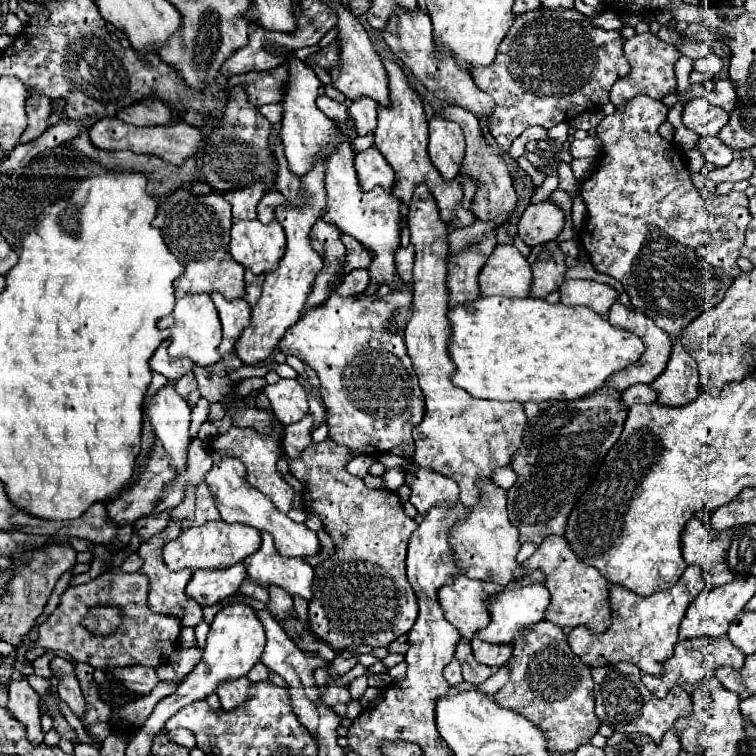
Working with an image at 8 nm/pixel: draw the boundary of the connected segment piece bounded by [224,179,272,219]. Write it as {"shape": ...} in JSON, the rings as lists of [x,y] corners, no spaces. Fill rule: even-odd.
{"shape":[[[260,179],[250,187],[224,193],[224,199],[230,205],[234,205],[234,211],[232,211],[234,219],[256,219],[256,205],[270,191],[270,187],[272,183],[266,183],[264,179]]]}

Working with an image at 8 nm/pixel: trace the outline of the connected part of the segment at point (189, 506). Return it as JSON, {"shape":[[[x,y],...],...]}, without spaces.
{"shape":[[[189,485],[185,490],[185,496],[182,502],[170,511],[170,515],[174,517],[174,519],[178,519],[178,521],[180,521],[180,525],[182,525],[182,521],[184,521],[184,519],[194,515],[195,490],[196,486]]]}

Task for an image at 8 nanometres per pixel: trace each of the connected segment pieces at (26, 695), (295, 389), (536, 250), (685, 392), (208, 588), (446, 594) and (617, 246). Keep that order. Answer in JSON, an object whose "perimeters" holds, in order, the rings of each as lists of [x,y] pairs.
{"perimeters":[[[[22,675],[20,681],[10,681],[10,701],[8,709],[10,713],[26,725],[28,739],[32,743],[40,743],[44,739],[42,727],[40,727],[40,697],[30,687],[28,677]]],[[[280,379],[274,385],[266,385],[264,393],[270,399],[272,411],[282,425],[296,423],[308,413],[306,391],[298,379]]],[[[558,241],[534,245],[528,255],[528,263],[534,273],[534,279],[532,279],[534,297],[546,297],[548,293],[556,291],[564,283],[568,265]]],[[[680,341],[674,343],[670,361],[664,373],[652,383],[652,387],[658,391],[658,403],[670,407],[686,405],[698,395],[698,363],[692,359],[692,355],[686,353]]],[[[244,563],[224,567],[218,571],[196,571],[186,587],[186,593],[194,597],[202,607],[220,603],[224,597],[238,593],[240,583],[246,579]]],[[[466,575],[456,577],[454,583],[444,585],[438,591],[438,601],[444,609],[446,619],[460,631],[460,635],[464,635],[466,639],[472,639],[472,635],[480,629],[484,629],[490,623],[490,615],[488,615],[488,595],[482,587],[482,581],[478,579],[470,579]]],[[[638,95],[636,99],[630,99],[624,109],[616,109],[612,115],[604,117],[600,121],[596,131],[598,131],[598,137],[602,141],[602,155],[600,155],[594,171],[586,177],[586,181],[582,181],[582,187],[580,187],[580,195],[582,195],[582,199],[586,203],[586,211],[588,211],[586,223],[580,231],[580,243],[588,251],[592,265],[598,273],[606,273],[606,275],[614,277],[616,281],[620,281],[624,285],[628,297],[630,297],[630,303],[634,303],[634,307],[638,311],[642,311],[644,315],[648,315],[658,327],[668,331],[668,335],[672,339],[678,339],[682,335],[684,327],[688,327],[696,317],[700,317],[708,309],[716,307],[724,299],[728,287],[732,285],[732,279],[736,279],[736,275],[740,275],[740,267],[736,265],[736,259],[738,259],[740,249],[744,245],[744,233],[746,233],[746,227],[750,223],[750,213],[748,213],[748,197],[744,193],[738,193],[738,191],[730,191],[728,195],[714,193],[713,197],[709,199],[704,199],[700,195],[700,191],[694,187],[694,183],[690,179],[690,171],[680,161],[680,159],[684,159],[682,151],[676,145],[662,139],[660,133],[658,133],[658,127],[666,121],[666,115],[668,115],[668,107],[664,103],[660,103],[656,99],[648,99],[646,95]]]]}

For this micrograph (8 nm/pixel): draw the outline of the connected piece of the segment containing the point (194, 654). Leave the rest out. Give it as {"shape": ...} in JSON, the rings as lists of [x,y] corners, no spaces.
{"shape":[[[178,647],[172,655],[170,655],[170,663],[172,663],[172,667],[176,669],[176,673],[178,675],[188,675],[192,669],[194,669],[194,665],[200,661],[200,657],[202,657],[202,649],[198,649],[198,647],[190,647],[190,649],[184,649],[184,647]]]}

